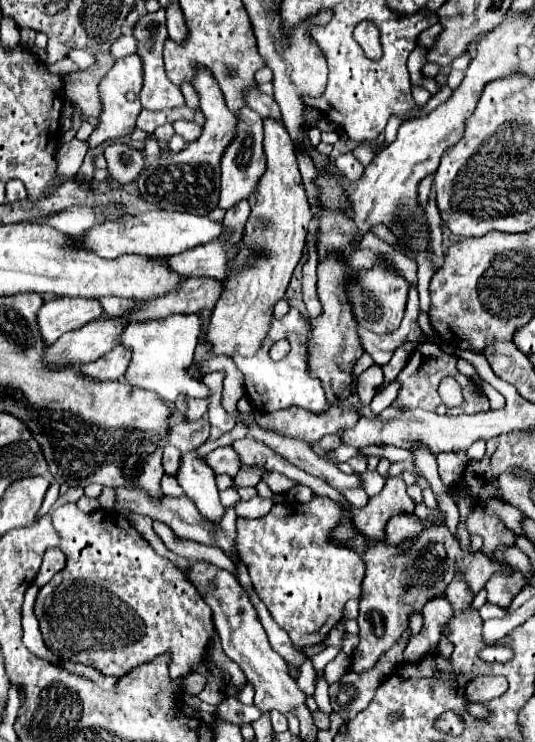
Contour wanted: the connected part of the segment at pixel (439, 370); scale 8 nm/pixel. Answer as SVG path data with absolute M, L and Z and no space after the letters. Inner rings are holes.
M424 341L424 343L418 343L418 347L410 353L408 357L408 363L404 365L404 369L398 373L396 381L400 383L400 391L398 391L398 397L394 399L392 407L396 409L414 409L414 407L420 407L420 409L426 409L426 411L434 411L434 413L448 413L446 405L440 401L438 397L438 383L442 377L446 377L448 373L454 373L454 367L456 367L456 357L454 355L448 355L440 349L438 343L434 341ZM416 361L420 363L420 367L416 369Z

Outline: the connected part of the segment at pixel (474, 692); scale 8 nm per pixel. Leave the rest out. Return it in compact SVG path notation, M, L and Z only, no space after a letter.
M490 675L476 677L476 679L466 687L466 691L470 693L470 699L472 699L474 703L482 703L482 701L500 697L500 695L504 693L504 677L490 677Z

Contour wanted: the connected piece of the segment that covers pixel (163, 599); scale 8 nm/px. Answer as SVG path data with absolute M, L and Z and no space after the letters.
M66 503L52 511L52 523L62 537L60 547L66 555L66 567L40 589L34 605L44 643L52 653L62 661L68 659L72 663L90 665L100 673L114 677L124 677L124 673L136 665L146 663L164 651L172 653L170 679L186 677L196 665L206 661L206 651L214 637L210 607L202 601L194 585L186 581L184 573L174 569L166 557L160 557L126 517L106 509L82 513L76 503Z

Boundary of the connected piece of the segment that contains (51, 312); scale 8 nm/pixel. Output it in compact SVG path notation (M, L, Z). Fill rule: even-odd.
M58 297L38 311L38 323L42 329L42 339L46 345L54 343L66 331L78 329L88 321L98 319L104 313L98 299L84 297Z

